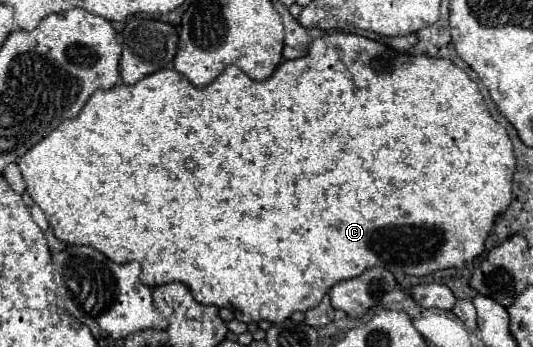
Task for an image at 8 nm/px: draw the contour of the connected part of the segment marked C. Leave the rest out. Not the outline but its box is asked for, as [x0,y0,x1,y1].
[18,33,514,324]

